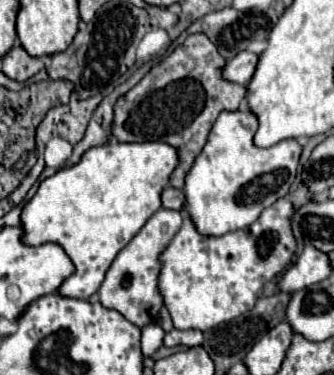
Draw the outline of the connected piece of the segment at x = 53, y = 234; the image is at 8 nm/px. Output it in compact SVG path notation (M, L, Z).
M110 139L104 145L88 149L76 165L64 167L40 183L36 195L22 207L20 213L22 243L30 247L38 247L42 243L56 243L66 251L76 271L66 277L58 287L60 297L88 299L100 289L106 271L110 269L120 249L126 247L128 241L138 233L138 229L142 229L142 225L162 207L160 193L166 187L174 165L178 165L178 153L174 153L170 145L162 145L160 141L120 143Z

